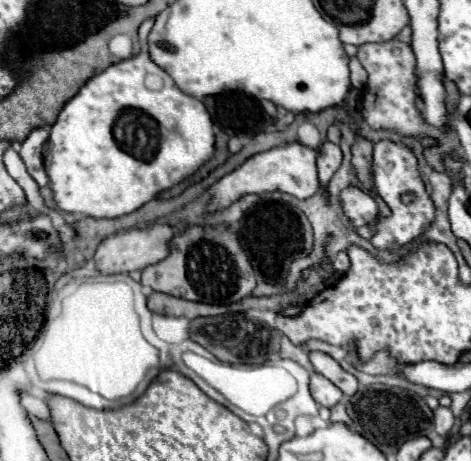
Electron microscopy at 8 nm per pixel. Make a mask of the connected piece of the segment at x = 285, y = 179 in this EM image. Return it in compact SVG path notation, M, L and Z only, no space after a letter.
M290 142L286 146L254 154L242 166L238 166L234 172L230 172L222 180L218 180L212 188L208 188L206 196L210 198L210 208L212 210L226 208L244 194L262 194L262 192L276 192L276 190L292 194L300 200L310 198L320 188L316 156L318 156L318 150L308 148L300 142Z

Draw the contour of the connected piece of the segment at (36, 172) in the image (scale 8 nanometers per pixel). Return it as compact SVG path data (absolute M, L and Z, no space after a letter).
M36 128L20 144L20 158L26 164L28 174L38 182L38 186L46 186L50 182L48 174L44 170L44 162L42 162L42 146L44 146L46 140L48 140L48 130Z

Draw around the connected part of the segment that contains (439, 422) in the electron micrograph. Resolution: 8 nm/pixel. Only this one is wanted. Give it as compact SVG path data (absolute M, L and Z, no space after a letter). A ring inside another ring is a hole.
M440 406L438 410L434 410L434 424L436 424L436 434L446 438L450 428L454 426L454 414L450 412L450 408Z

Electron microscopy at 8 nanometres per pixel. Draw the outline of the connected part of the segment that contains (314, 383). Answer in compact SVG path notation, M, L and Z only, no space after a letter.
M316 372L310 376L310 392L312 392L314 400L326 408L336 406L344 398L340 388L336 388L328 378L324 378L322 374L316 374Z

